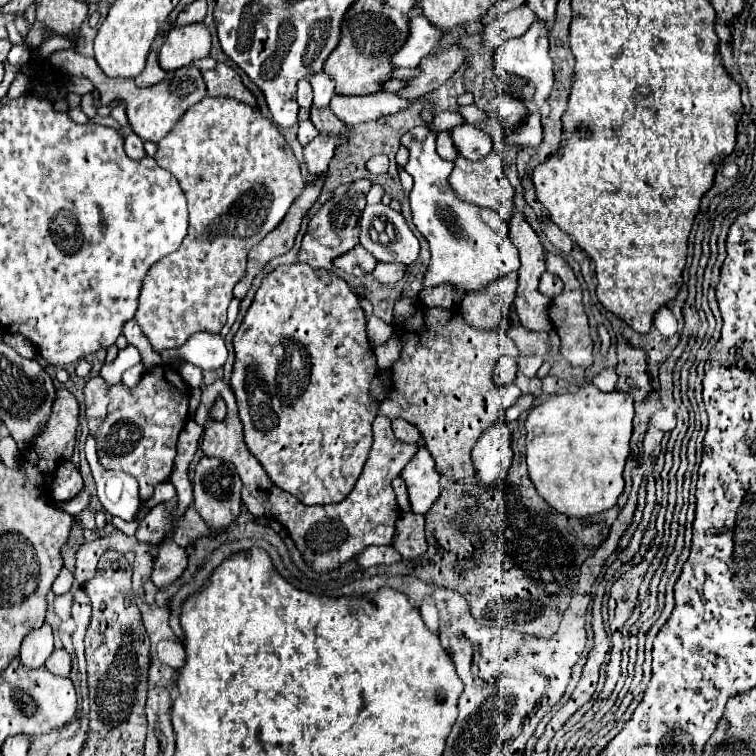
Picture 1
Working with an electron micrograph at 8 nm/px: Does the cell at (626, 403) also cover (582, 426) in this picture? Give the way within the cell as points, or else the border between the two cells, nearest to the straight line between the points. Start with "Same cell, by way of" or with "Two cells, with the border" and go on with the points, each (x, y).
Same cell, by way of (605, 414)

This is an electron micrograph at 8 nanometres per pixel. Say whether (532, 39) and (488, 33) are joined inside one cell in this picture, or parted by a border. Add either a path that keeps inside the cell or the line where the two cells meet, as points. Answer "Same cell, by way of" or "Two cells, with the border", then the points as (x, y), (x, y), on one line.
Two cells, with the border (496, 51), (507, 40), (523, 36), (531, 27), (531, 24), (537, 20)

